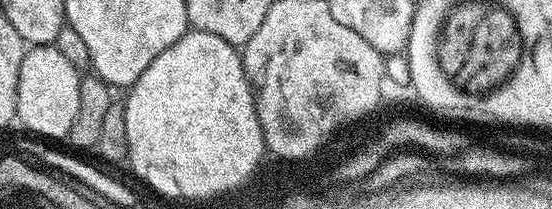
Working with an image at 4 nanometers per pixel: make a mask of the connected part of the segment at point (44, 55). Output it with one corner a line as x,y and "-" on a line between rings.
38,44
29,47
22,58
16,87
16,120
24,123
29,133
40,138
67,137
74,126
74,114
78,114
78,86
81,69
70,66
55,46

